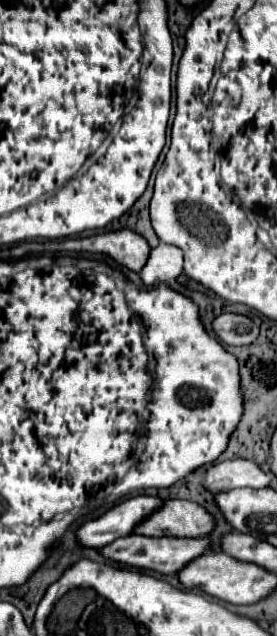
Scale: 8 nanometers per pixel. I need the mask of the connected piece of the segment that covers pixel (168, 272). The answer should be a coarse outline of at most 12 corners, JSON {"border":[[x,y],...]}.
{"border":[[159,243],[139,271],[145,285],[173,281],[183,271],[183,251]]}

